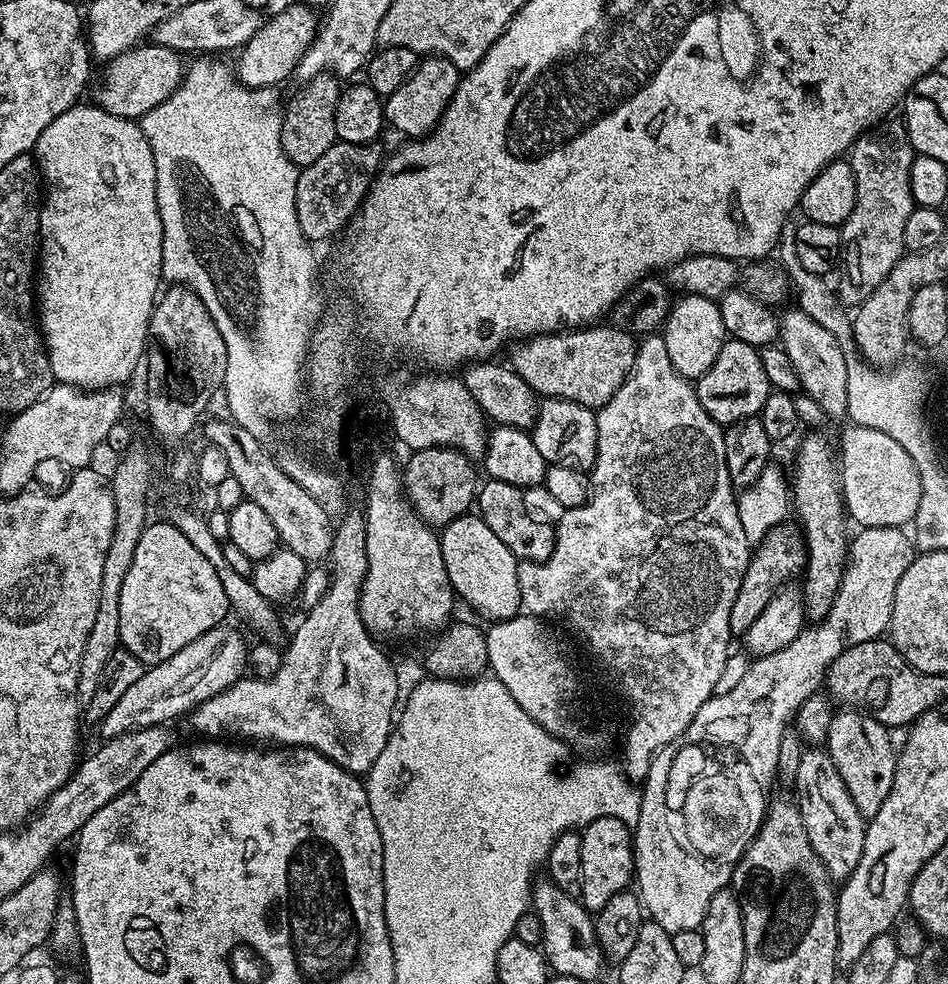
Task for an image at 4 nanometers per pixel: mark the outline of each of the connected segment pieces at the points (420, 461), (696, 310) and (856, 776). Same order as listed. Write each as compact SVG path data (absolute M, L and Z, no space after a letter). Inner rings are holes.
M418 448L411 453L408 461L403 461L404 492L412 509L421 520L433 529L443 529L454 518L465 515L468 508L477 503L478 479L473 457L465 456L456 448Z
M681 295L668 311L662 335L676 373L689 382L699 380L710 366L714 366L714 358L718 358L718 350L722 350L726 339L719 303L705 296Z
M840 710L830 722L826 750L834 758L834 766L838 766L850 796L865 818L874 817L882 810L882 802L886 802L894 786L898 752L895 747L892 749L888 736L891 736L889 729L867 710Z

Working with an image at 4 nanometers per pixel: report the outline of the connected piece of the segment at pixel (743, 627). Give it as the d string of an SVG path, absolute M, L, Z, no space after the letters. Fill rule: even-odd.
M780 524L755 545L752 560L748 563L742 586L738 590L738 598L734 598L734 607L730 610L730 630L733 637L743 637L754 618L758 618L762 610L766 610L770 598L791 581L788 580L791 576L799 577L806 567L806 549L801 529L796 526L791 528L789 524Z

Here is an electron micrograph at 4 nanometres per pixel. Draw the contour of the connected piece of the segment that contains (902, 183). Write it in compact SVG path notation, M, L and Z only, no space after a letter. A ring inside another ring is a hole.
M885 119L867 135L858 137L850 149L856 205L839 229L846 245L846 260L848 256L848 280L859 294L872 293L906 252L902 233L914 207L910 190L914 153L903 119L892 119Z

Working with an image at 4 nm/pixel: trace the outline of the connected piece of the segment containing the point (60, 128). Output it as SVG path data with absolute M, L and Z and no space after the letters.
M77 103L76 107L58 114L58 118L54 118L54 122L50 122L46 130L42 130L34 149L39 175L46 185L46 191L42 196L38 241L38 327L42 333L44 348L48 352L53 381L73 384L74 387L85 390L95 390L121 385L122 380L128 380L135 374L136 367L139 364L141 367L145 359L146 345L150 340L148 323L162 288L162 218L156 197L154 154L150 154L150 142L146 142L146 134L142 134L139 123L118 118L102 107L84 103Z

